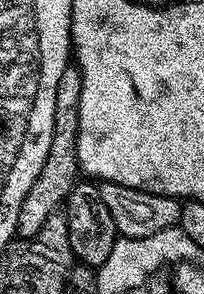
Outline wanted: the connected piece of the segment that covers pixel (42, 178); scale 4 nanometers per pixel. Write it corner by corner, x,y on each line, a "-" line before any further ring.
70,66
62,70
58,95
54,97
54,138
50,138
50,154
46,154
46,163
38,178
34,178
34,186
26,190
26,198
22,198
22,210
18,210
16,236
21,240
38,234
38,230
46,226
50,214
61,211
70,190
81,175
78,162
78,98
82,98
82,74
79,68

